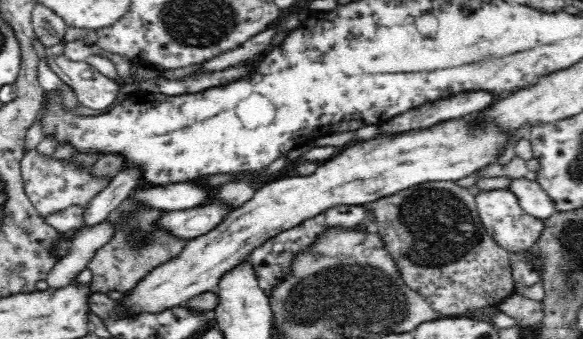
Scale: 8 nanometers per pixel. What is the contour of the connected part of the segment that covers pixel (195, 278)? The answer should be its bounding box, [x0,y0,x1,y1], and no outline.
[114,119,510,320]

